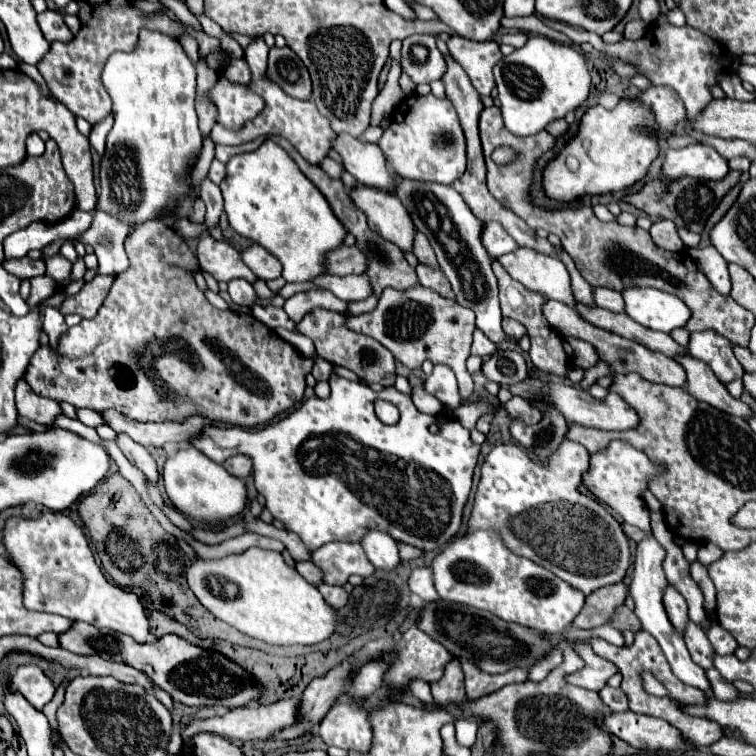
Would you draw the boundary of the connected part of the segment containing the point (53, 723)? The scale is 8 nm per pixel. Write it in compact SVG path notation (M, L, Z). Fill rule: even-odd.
M64 680L62 684L60 684L60 686L58 686L58 688L56 689L53 699L46 706L44 706L42 710L42 712L45 714L49 721L51 729L57 731L58 733L59 730L56 712L58 708L61 706L62 702L64 701L64 694L67 685L68 682Z

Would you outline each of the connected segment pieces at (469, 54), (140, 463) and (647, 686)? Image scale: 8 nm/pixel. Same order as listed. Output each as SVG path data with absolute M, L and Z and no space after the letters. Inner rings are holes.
M452 36L448 42L448 52L466 70L472 86L480 96L488 96L496 86L492 68L502 60L496 42L472 42L462 36Z
M118 434L118 446L120 446L120 450L124 452L124 456L126 456L136 468L140 468L140 470L146 474L148 480L158 482L156 462L154 462L154 458L150 456L150 452L148 452L142 444L130 440L130 436L126 436L126 434Z
M650 672L642 674L642 684L644 684L644 690L646 690L648 694L652 694L652 696L668 696L666 688L664 688Z

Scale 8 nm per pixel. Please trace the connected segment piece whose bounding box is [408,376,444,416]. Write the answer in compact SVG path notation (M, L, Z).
M408 376L408 382L410 382L410 388L412 388L412 394L410 394L412 402L420 412L436 416L444 410L442 402L436 396L432 396L430 392L424 390L424 378L422 376Z

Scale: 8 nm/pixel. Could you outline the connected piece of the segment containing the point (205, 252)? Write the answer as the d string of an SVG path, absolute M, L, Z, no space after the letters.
M202 234L196 256L200 260L200 268L212 274L216 280L224 282L234 278L244 278L248 282L256 280L254 272L250 272L250 268L242 262L240 252L226 242L214 240L210 234Z

